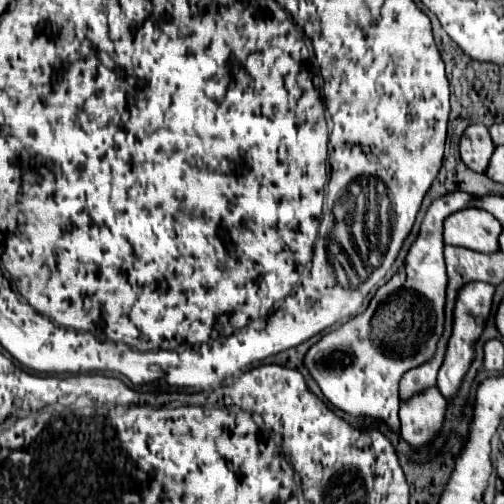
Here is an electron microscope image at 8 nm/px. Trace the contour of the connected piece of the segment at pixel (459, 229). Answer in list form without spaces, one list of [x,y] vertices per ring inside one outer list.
[[[463,208],[443,222],[445,244],[455,244],[485,254],[499,250],[499,232],[499,220],[481,208]]]

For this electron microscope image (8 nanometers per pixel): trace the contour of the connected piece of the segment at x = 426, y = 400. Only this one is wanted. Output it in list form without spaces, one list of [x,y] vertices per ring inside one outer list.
[[[429,386],[427,390],[401,400],[401,436],[415,446],[429,442],[443,424],[445,406],[447,400],[437,386]]]

